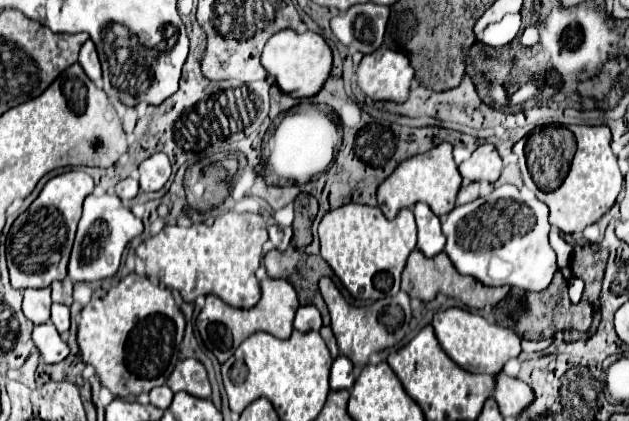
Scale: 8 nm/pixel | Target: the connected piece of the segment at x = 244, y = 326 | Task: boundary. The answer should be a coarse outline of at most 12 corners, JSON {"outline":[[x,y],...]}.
{"outline":[[283,279],[261,281],[251,309],[205,297],[195,325],[225,363],[249,335],[289,339],[299,307]]}

